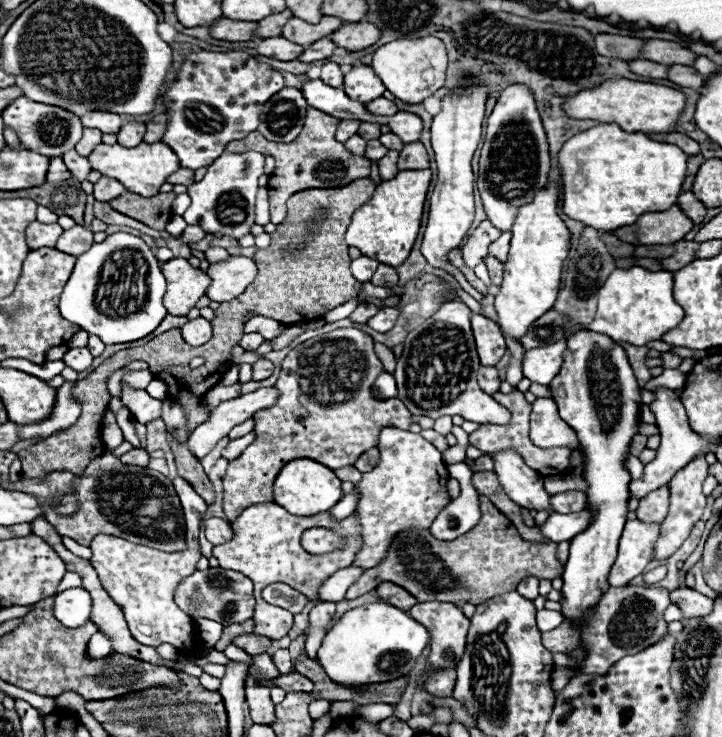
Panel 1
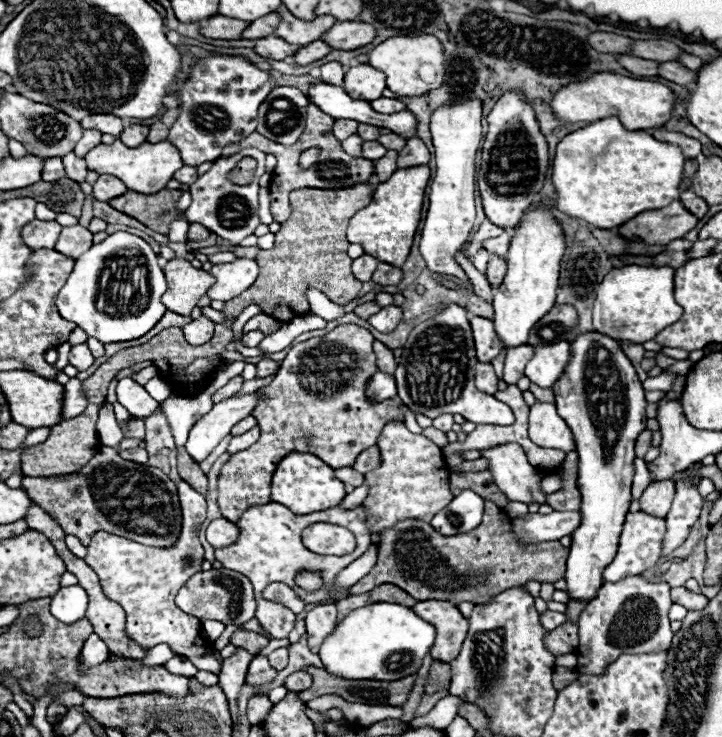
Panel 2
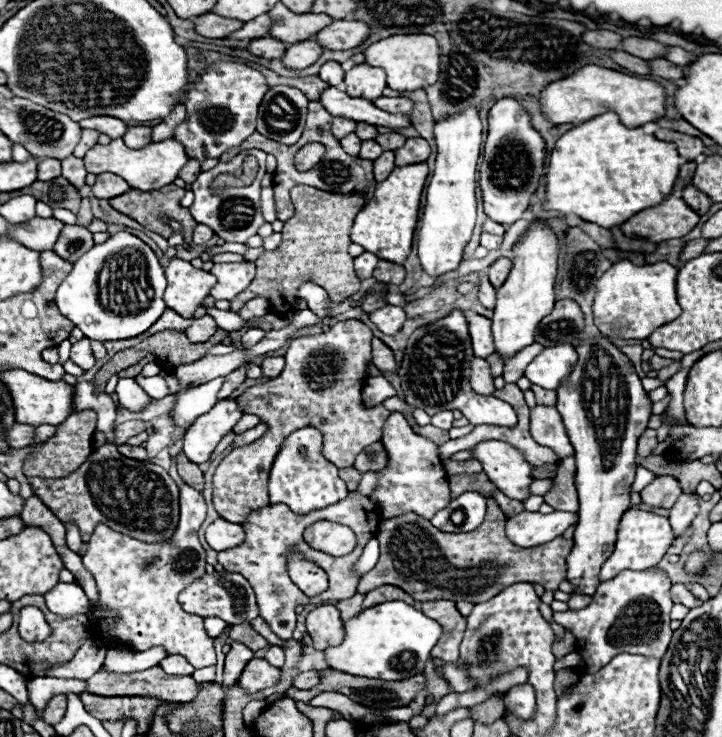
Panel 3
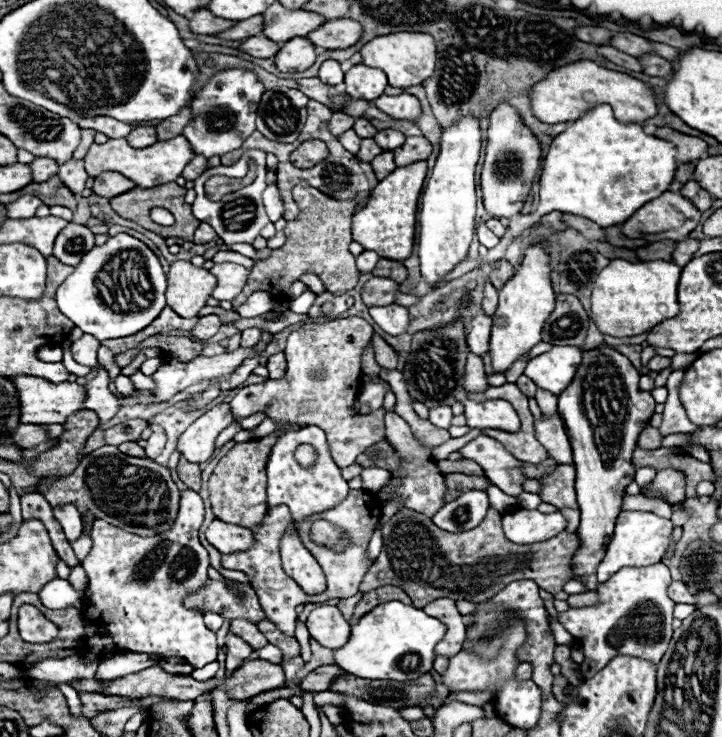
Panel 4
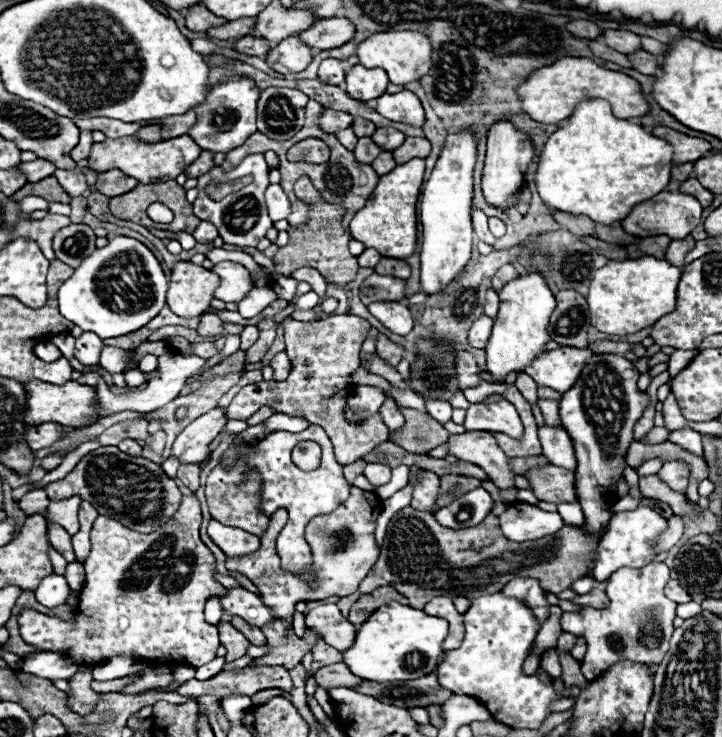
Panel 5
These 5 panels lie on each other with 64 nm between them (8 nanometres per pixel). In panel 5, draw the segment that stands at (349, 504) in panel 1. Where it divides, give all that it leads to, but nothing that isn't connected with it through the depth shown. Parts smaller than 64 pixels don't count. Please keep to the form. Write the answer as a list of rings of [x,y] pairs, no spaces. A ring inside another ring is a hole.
[[[368,464],[364,468],[364,476],[374,488],[378,488],[390,480],[390,468],[386,464]]]

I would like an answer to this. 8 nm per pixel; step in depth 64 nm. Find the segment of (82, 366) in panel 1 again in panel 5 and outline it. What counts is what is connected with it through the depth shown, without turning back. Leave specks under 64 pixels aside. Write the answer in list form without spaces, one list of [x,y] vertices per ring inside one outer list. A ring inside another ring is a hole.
[[[84,332],[80,338],[76,338],[74,356],[76,356],[78,362],[82,362],[84,366],[96,366],[102,348],[104,348],[104,344],[102,344],[102,340],[100,340],[96,334]]]

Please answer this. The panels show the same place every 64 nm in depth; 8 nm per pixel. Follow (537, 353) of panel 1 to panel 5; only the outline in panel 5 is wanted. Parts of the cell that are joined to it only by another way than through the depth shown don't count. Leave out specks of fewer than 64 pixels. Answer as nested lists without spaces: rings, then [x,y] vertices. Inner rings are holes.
[[[562,346],[550,352],[540,354],[524,372],[536,380],[536,384],[552,388],[556,392],[566,392],[572,388],[576,378],[580,376],[580,370],[584,362],[594,352],[588,348],[574,348],[574,346]]]

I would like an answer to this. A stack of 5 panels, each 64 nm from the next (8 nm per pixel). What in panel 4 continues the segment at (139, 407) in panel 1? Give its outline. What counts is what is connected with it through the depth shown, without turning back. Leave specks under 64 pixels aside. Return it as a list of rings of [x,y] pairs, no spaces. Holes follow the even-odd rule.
[[[120,374],[120,376],[116,378],[116,390],[118,390],[120,396],[124,396],[124,398],[134,398],[136,392],[138,392],[138,390],[132,386],[130,376],[124,376],[124,374]]]

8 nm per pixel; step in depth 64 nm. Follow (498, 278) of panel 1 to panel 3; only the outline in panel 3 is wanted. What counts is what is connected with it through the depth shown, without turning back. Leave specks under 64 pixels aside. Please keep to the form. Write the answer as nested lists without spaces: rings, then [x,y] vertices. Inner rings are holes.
[[[498,258],[498,260],[488,268],[488,278],[490,278],[490,282],[492,282],[494,288],[500,288],[500,286],[504,284],[510,268],[512,268],[512,262],[510,262],[508,258]]]

